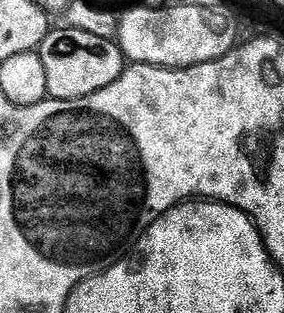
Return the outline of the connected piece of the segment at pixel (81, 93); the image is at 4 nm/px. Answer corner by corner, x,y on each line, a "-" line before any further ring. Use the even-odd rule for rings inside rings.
64,26
54,27
45,37
39,49
44,73
47,76
47,92
50,100
82,100
103,86
111,86
127,67
120,47
113,40
95,38
95,34
83,34

